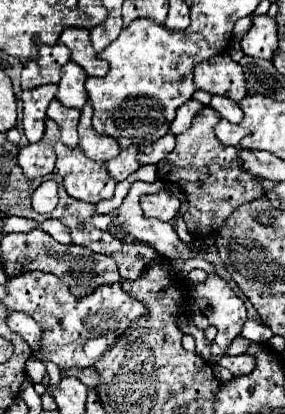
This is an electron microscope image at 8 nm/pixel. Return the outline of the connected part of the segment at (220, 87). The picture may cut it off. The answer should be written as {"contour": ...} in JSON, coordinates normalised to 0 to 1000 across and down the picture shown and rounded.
{"contour":[[[761,130],[684,159],[684,203],[733,227],[796,232],[825,246],[867,232],[867,203],[839,150],[804,130]]]}

